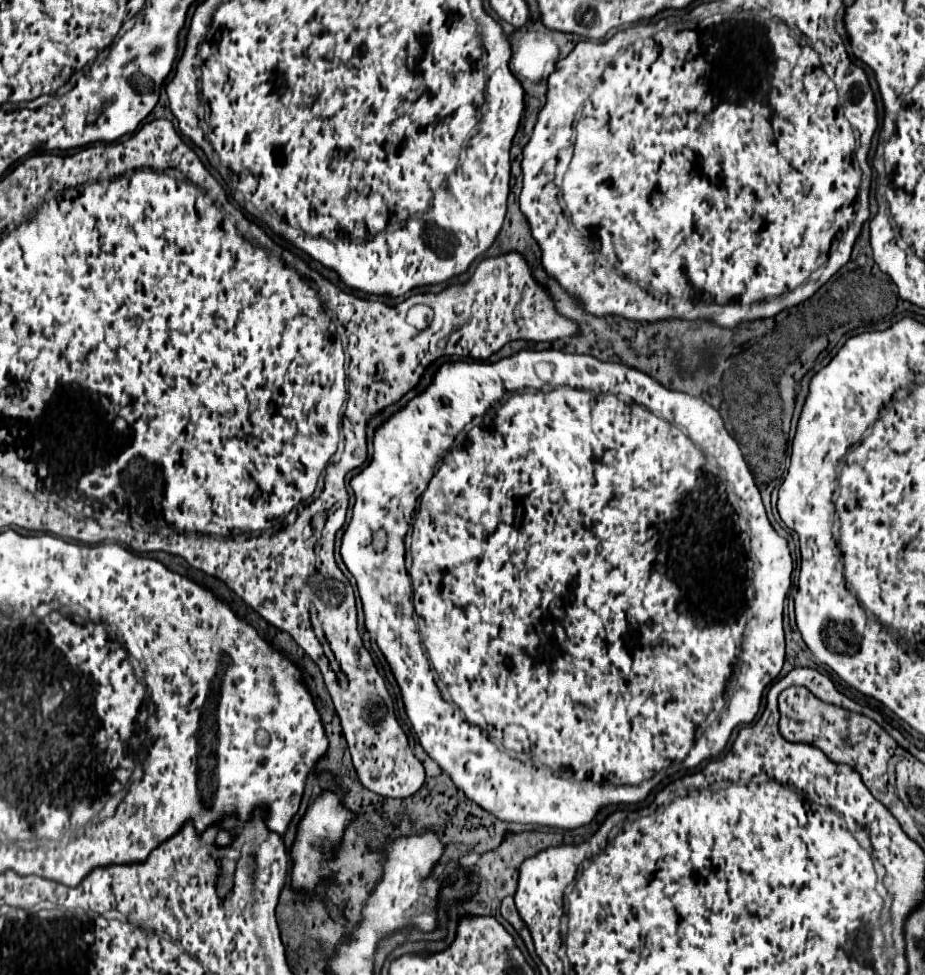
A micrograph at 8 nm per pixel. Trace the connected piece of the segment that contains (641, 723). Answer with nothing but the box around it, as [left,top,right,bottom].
[341,349,793,829]

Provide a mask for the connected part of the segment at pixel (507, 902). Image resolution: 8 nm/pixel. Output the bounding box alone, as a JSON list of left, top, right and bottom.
[501,897,535,957]

